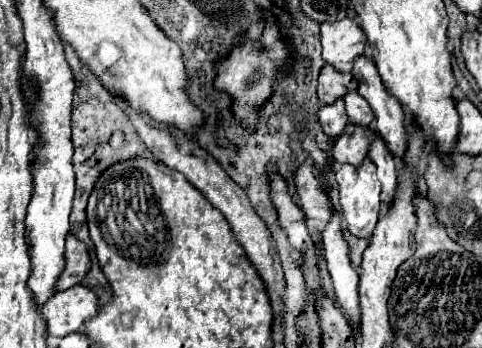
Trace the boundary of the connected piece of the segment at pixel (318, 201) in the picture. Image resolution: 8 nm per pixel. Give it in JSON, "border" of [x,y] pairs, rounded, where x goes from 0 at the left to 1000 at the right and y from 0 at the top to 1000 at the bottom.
{"border":[[[631,466],[614,489],[610,523],[614,523],[614,557],[622,569],[622,592],[635,615],[635,626],[664,632],[668,644],[685,638],[689,609],[693,609],[693,580],[689,580],[689,563],[680,557],[680,546],[651,506],[647,466]]]}

